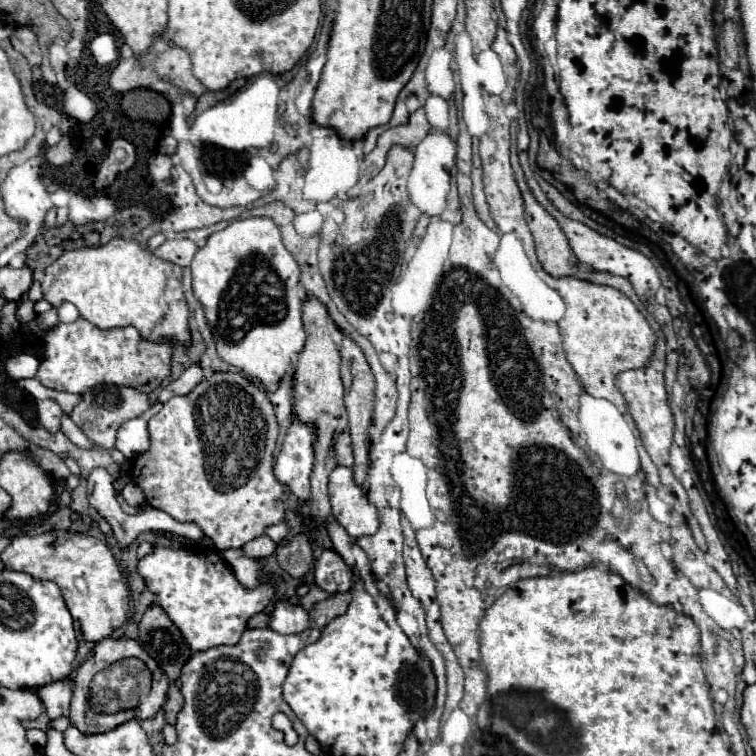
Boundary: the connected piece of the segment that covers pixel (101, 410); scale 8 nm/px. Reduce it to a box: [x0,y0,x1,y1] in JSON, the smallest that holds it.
[71,385,149,449]

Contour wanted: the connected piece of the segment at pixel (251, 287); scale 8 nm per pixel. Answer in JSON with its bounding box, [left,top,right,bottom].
[191,217,305,391]

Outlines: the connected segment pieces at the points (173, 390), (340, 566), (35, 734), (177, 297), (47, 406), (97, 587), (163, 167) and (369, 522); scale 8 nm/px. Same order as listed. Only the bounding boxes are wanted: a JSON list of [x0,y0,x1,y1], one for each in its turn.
[[157,365,203,403],[315,549,351,593],[25,729,47,751],[37,237,191,347],[37,401,63,433],[1,529,129,643],[149,155,173,181],[329,467,379,535]]

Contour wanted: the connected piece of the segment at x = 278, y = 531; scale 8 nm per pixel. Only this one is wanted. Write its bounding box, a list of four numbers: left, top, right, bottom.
[265,521,289,541]

